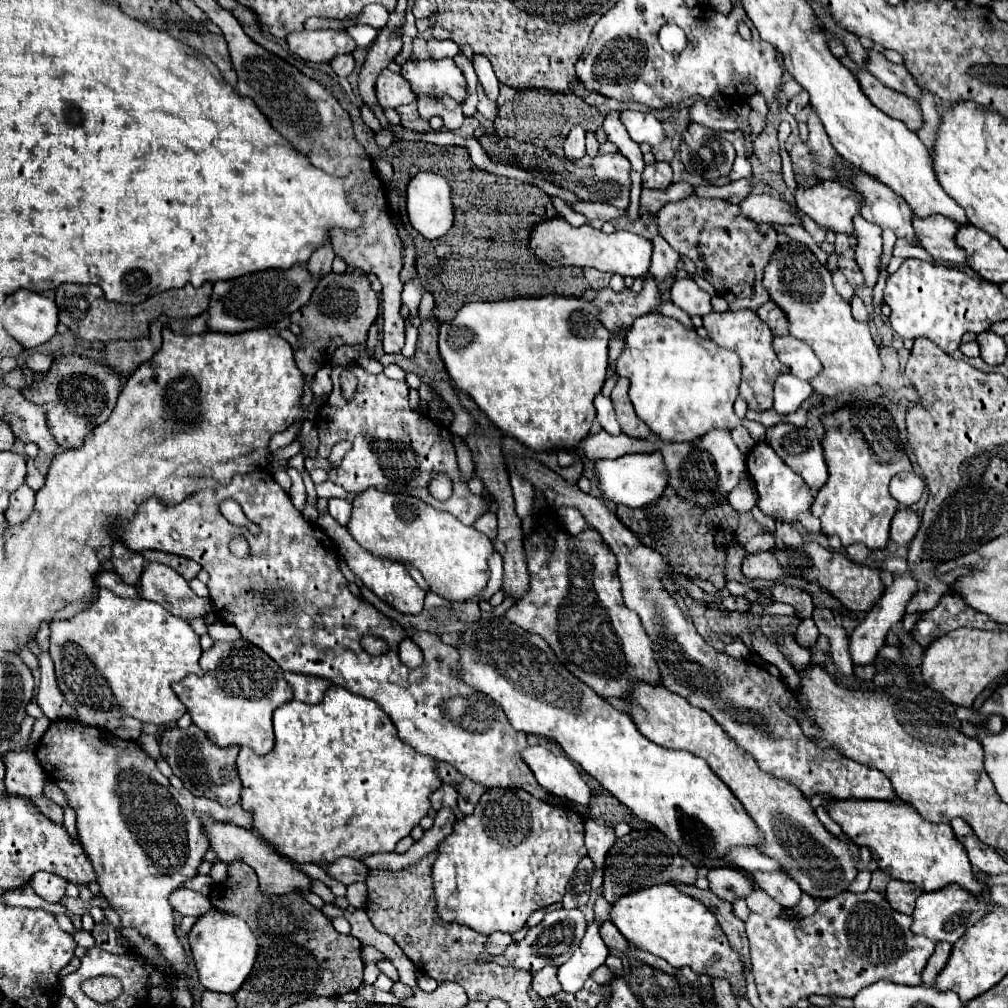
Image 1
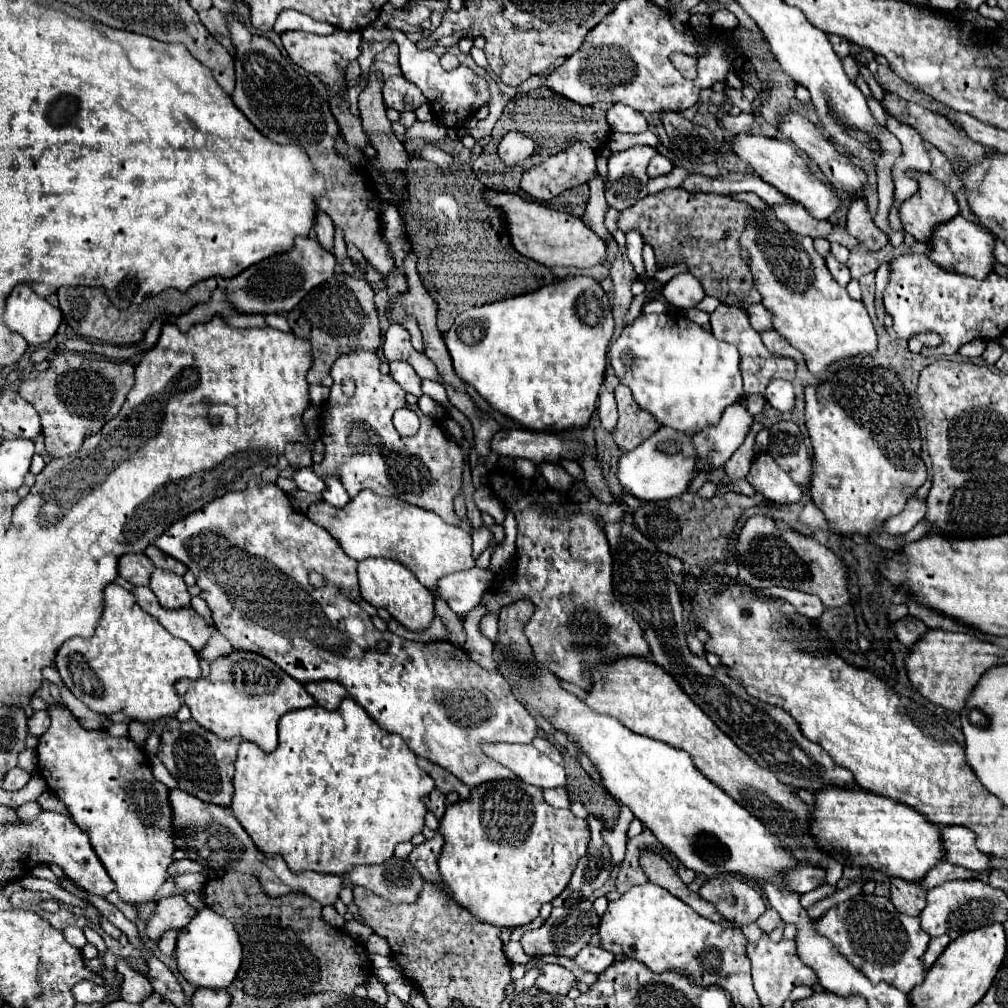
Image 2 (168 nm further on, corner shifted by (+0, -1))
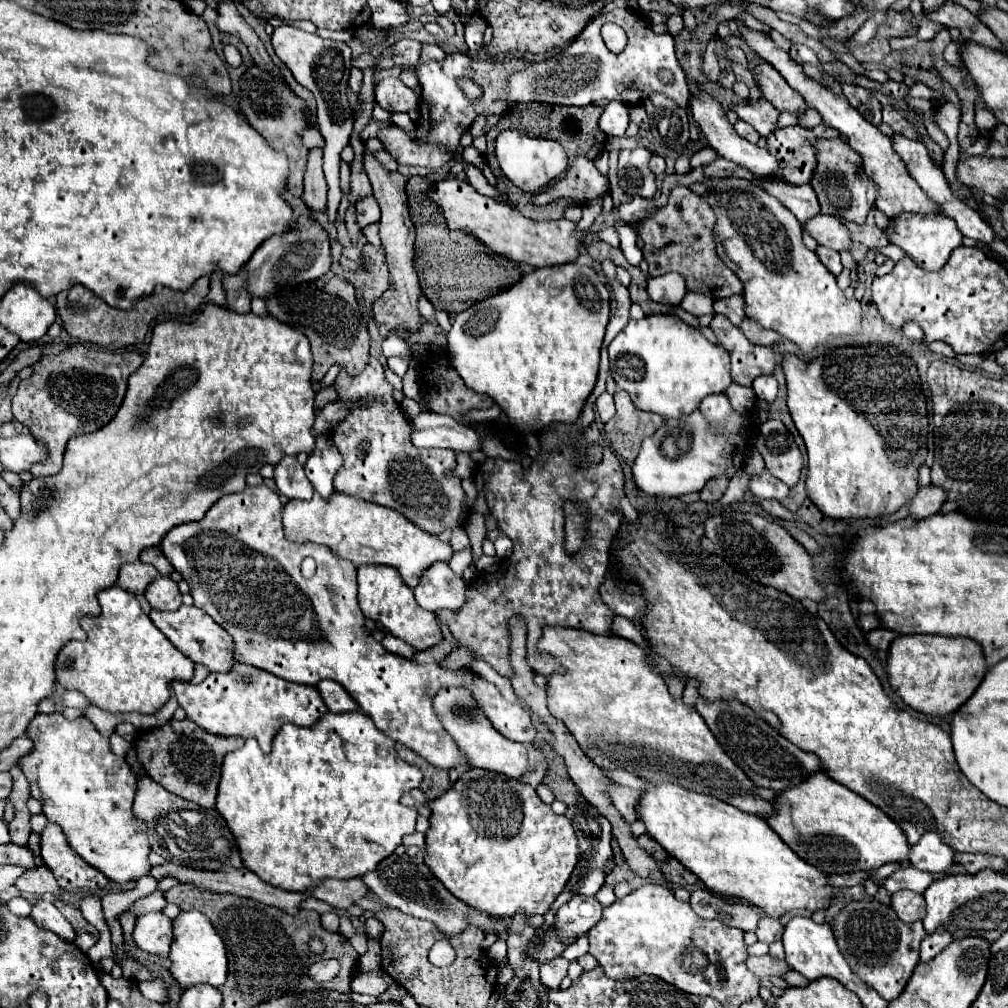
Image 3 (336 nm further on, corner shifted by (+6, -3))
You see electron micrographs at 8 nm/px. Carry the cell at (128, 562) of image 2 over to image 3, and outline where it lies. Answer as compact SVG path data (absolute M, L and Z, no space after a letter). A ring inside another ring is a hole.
M135 561L135 563L121 565L117 585L131 591L131 593L135 593L135 595L141 595L141 593L145 593L147 585L151 581L155 581L157 577L159 577L159 571L153 565Z

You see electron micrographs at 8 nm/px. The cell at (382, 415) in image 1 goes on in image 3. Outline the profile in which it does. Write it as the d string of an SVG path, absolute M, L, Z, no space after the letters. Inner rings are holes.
M371 359L361 375L349 377L341 371L335 383L339 399L351 403L351 413L333 429L331 437L345 459L341 471L335 475L335 491L395 509L431 535L459 527L465 491L461 489L461 479L455 475L455 451L417 449L411 445L409 421L391 395L393 387L385 379L383 365Z

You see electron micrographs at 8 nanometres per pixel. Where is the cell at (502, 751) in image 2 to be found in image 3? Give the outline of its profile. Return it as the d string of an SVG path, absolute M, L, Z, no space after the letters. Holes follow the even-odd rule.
M463 687L439 689L439 693L433 697L433 709L435 709L441 725L455 739L455 743L459 745L459 751L465 755L465 759L471 767L497 771L497 773L503 773L513 779L519 779L527 771L525 745L507 741L501 733L497 733L497 729L493 729L489 719L481 713L481 707L477 705L477 701L475 701L473 693L469 693L469 689L463 689Z

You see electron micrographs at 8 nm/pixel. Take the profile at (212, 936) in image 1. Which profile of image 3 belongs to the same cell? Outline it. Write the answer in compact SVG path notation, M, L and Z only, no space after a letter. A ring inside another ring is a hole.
M185 911L173 919L173 941L171 941L171 977L183 987L189 989L199 983L209 983L221 987L227 977L227 953L221 937L213 929L211 921L201 911Z

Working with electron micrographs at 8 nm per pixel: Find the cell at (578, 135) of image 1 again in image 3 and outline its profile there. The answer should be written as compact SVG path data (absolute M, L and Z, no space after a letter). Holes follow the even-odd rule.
M575 157L573 165L567 169L563 179L557 179L553 185L533 195L535 205L547 205L561 197L571 197L573 201L587 203L591 199L603 197L609 191L609 181L587 157Z

